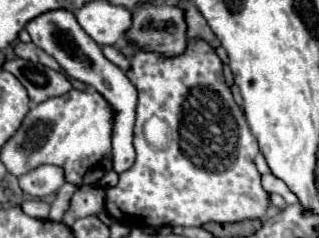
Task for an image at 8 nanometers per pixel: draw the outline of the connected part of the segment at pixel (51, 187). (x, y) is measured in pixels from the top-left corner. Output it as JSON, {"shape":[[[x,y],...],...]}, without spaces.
{"shape":[[[39,166],[19,178],[21,190],[33,198],[55,194],[63,184],[63,170],[57,166]]]}

